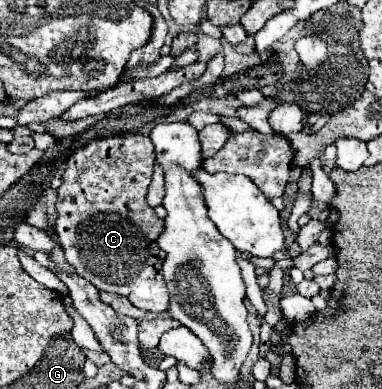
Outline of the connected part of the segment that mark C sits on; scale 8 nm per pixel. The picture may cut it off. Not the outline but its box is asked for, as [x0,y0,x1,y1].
[54,134,168,314]

